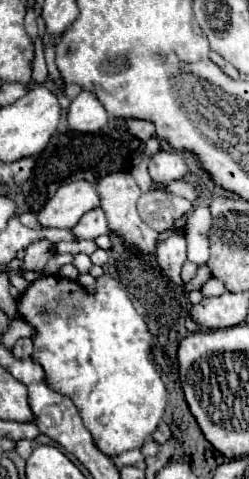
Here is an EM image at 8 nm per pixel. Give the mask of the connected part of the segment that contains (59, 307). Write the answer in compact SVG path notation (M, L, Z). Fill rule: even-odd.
M57 274L41 276L19 296L17 314L35 330L31 338L35 346L33 362L45 370L47 386L73 400L95 446L107 456L141 448L163 416L167 390L149 358L153 334L149 334L149 328L133 308L121 282L103 274L95 280L95 292L89 292L79 282L69 282Z

